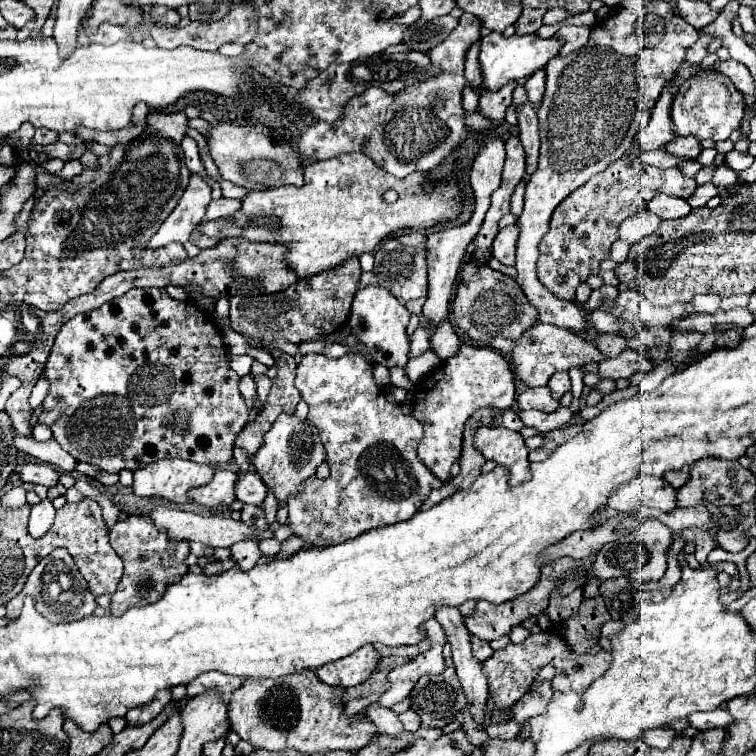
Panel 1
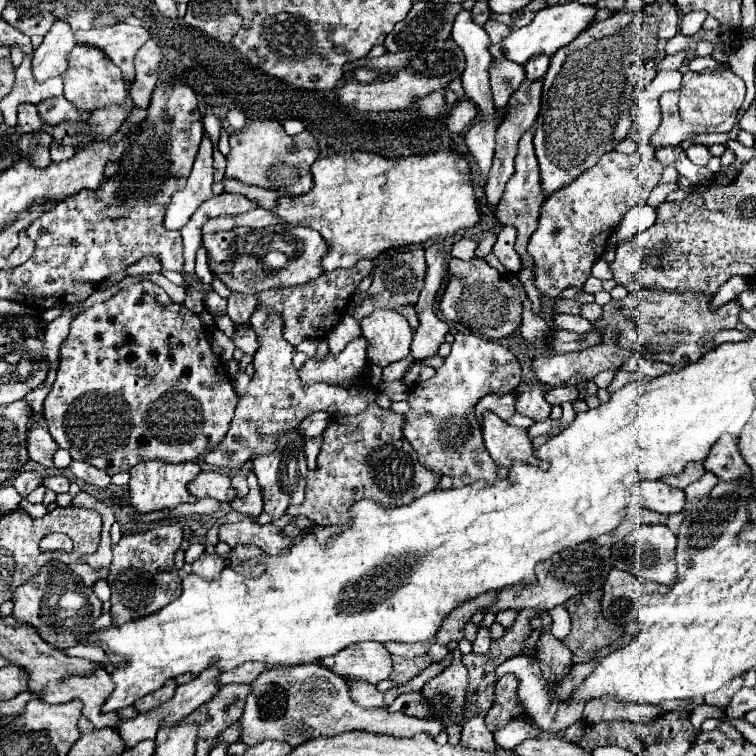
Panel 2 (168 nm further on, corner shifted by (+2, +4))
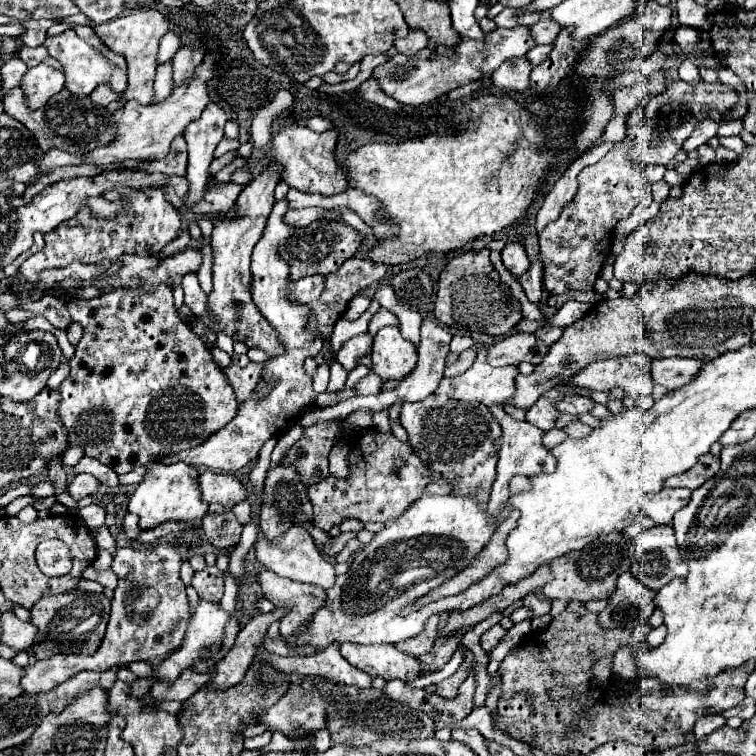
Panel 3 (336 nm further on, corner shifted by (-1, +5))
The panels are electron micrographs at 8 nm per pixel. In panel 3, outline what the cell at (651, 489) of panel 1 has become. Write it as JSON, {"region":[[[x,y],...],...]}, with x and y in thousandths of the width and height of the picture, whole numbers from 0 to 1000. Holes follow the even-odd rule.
{"region":[[[877,646],[869,653],[858,653],[851,661],[848,677],[861,683],[866,693],[888,693],[890,680],[901,675],[914,661],[914,648],[909,646]]]}

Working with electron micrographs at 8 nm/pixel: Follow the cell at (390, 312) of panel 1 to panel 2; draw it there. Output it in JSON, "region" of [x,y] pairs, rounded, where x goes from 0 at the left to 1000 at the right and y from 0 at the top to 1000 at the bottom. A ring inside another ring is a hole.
{"region":[[[497,409],[479,427],[479,443],[487,448],[487,475],[511,485],[519,478],[532,478],[542,470],[545,435],[540,425],[519,409]]]}

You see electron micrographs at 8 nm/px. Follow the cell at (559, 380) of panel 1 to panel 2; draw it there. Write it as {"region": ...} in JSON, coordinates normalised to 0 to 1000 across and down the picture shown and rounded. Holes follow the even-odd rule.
{"region":[[[733,512],[725,522],[722,522],[722,530],[728,536],[743,536],[746,530],[762,530],[767,522],[765,522],[765,515],[762,512]]]}

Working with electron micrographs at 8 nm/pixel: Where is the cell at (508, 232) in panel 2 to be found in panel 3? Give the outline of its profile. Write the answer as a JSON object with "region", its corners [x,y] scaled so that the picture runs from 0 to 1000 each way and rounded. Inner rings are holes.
{"region":[[[671,320],[665,333],[663,333],[663,341],[665,341],[668,354],[681,365],[689,365],[700,354],[700,344],[697,344],[694,328],[687,320]]]}

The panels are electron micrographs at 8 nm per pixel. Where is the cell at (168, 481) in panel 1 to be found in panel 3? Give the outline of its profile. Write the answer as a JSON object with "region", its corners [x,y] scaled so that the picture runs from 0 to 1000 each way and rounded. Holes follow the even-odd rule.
{"region":[[[202,611],[200,616],[194,616],[194,627],[184,638],[168,672],[173,680],[184,683],[184,696],[189,701],[205,698],[221,688],[261,688],[263,690],[274,680],[274,664],[266,661],[261,619],[245,611],[234,611],[234,614]]]}

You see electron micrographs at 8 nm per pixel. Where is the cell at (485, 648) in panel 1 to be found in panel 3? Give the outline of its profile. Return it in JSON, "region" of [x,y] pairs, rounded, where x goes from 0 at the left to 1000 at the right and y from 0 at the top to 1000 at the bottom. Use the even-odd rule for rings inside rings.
{"region":[[[655,825],[652,831],[647,831],[647,833],[636,841],[636,857],[639,857],[642,862],[649,862],[665,841],[668,841],[668,833],[665,833],[660,825]]]}

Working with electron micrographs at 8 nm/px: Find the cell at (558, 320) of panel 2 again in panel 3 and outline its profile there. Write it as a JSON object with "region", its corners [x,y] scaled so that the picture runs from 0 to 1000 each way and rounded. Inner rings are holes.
{"region":[[[721,431],[721,434],[713,434],[708,439],[708,444],[716,444],[716,450],[726,458],[734,455],[742,447],[742,442],[745,442],[745,434],[739,434],[739,431]]]}

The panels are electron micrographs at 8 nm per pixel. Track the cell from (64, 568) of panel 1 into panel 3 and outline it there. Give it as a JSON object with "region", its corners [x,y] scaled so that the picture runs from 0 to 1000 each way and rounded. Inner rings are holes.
{"region":[[[89,783],[52,791],[41,804],[41,823],[52,831],[44,852],[49,873],[67,870],[75,865],[126,865],[139,839],[144,804],[147,796],[139,786]]]}

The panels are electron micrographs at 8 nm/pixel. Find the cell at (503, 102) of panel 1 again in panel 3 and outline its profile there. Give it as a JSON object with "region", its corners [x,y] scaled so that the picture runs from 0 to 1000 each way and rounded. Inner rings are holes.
{"region":[[[676,77],[668,79],[655,93],[655,98],[649,98],[649,106],[663,119],[692,122],[694,116],[700,116],[700,98],[702,98],[702,82],[697,77]]]}

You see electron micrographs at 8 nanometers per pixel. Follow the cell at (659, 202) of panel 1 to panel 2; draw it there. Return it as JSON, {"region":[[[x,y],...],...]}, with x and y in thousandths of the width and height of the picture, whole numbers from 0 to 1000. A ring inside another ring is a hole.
{"region":[[[860,271],[836,274],[836,276],[825,284],[823,295],[820,295],[817,303],[815,303],[815,311],[817,311],[820,321],[825,321],[825,319],[836,316],[841,308],[849,308],[849,306],[854,306],[857,300],[862,300],[862,292],[868,292],[868,276],[865,276],[865,274],[860,274]]]}

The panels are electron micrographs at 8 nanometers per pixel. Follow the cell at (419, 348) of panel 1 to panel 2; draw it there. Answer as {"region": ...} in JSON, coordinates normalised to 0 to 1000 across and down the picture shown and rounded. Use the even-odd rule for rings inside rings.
{"region":[[[540,472],[540,475],[534,475],[534,478],[526,478],[524,483],[508,485],[508,491],[505,491],[505,504],[508,504],[508,507],[516,507],[516,504],[532,501],[532,496],[537,493],[537,488],[540,488],[545,480],[548,480],[545,472]]]}

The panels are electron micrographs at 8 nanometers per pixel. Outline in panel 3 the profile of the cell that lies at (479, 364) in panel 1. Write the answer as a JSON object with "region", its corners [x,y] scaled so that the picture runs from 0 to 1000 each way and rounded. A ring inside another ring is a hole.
{"region":[[[636,458],[631,463],[631,474],[626,479],[626,484],[604,500],[586,500],[581,505],[581,513],[565,524],[557,532],[549,534],[533,534],[530,540],[530,561],[541,574],[541,585],[549,593],[549,598],[554,601],[554,606],[570,619],[586,627],[586,632],[591,632],[599,640],[599,651],[604,653],[628,653],[628,661],[634,667],[644,667],[647,653],[649,653],[649,640],[655,638],[657,630],[657,579],[663,577],[663,566],[660,558],[652,553],[652,548],[647,545],[644,534],[655,534],[655,532],[668,532],[681,521],[681,497],[687,495],[684,484],[663,484],[663,487],[652,487],[644,479],[644,458]]]}

